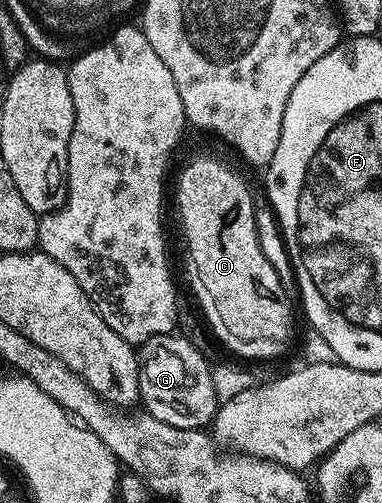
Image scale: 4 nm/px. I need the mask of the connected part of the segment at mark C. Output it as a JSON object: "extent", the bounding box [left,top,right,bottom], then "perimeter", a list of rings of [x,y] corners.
{"extent":[176,159,292,359],"perimeter":[[[192,159],[181,169],[180,180],[176,183],[176,207],[180,210],[184,243],[192,262],[192,291],[200,302],[205,321],[212,326],[221,345],[244,359],[278,358],[292,339],[292,307],[275,265],[268,260],[260,244],[256,207],[243,177],[235,175],[226,164],[216,159]]]}

